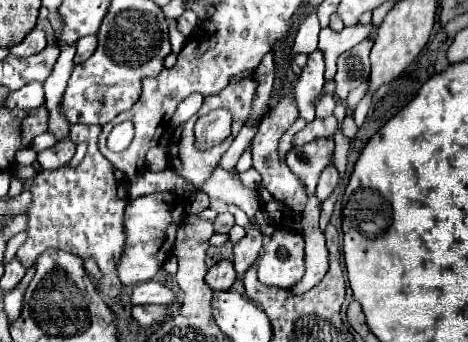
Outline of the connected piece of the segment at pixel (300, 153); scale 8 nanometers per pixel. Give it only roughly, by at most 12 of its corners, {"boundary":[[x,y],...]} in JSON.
{"boundary":[[334,141],[288,151],[286,165],[302,183],[330,163]]}

